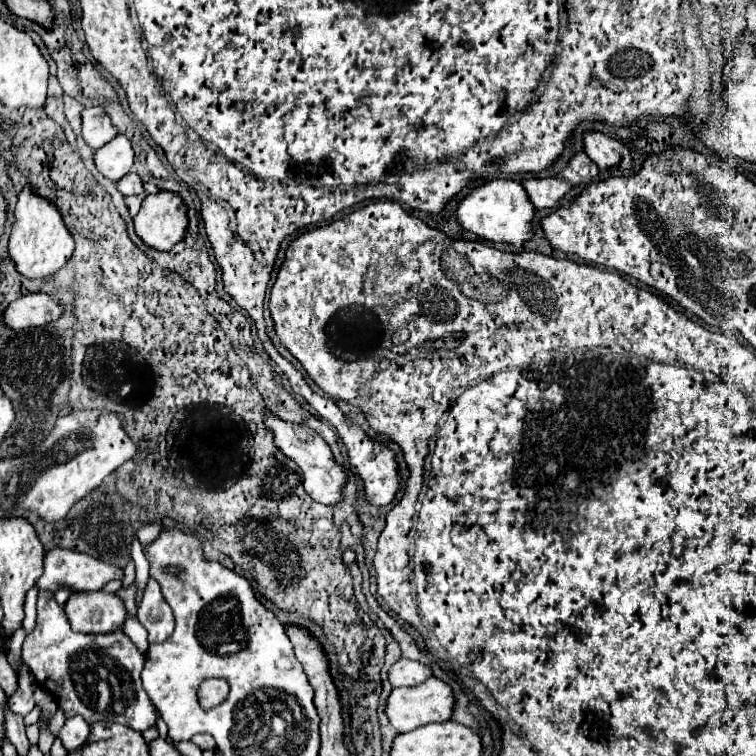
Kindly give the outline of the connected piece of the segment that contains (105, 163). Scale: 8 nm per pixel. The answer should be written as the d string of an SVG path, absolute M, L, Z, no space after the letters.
M117 134L111 142L95 152L95 164L99 172L111 180L121 180L133 168L133 148L125 134Z

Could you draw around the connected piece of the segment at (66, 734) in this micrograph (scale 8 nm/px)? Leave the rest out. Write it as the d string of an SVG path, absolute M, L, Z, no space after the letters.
M75 716L75 718L67 718L61 732L59 732L59 738L63 742L63 746L71 752L71 750L77 750L79 746L83 746L83 742L87 742L89 738L89 726L83 718Z

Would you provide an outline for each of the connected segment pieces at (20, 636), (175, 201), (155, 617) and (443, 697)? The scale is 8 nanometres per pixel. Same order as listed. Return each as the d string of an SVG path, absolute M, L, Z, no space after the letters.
M21 626L21 628L15 630L13 636L11 636L11 658L9 658L9 662L11 662L13 668L15 668L15 664L21 660L21 644L23 644L23 640L25 640L25 628Z
M161 190L149 194L141 202L139 214L133 218L137 236L151 248L171 250L185 238L187 232L187 204L175 192Z
M155 580L147 582L141 606L137 610L139 622L149 632L149 642L163 642L173 632L173 612L161 596Z
M429 678L423 684L415 688L393 688L389 700L387 700L387 716L389 722L399 730L399 732L411 732L423 724L431 722L447 722L453 716L453 706L455 706L455 694L449 684L445 684L439 678Z

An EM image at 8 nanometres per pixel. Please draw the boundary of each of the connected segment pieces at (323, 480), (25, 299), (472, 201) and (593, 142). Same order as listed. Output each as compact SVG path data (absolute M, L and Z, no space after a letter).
M269 410L265 414L265 426L273 430L275 444L279 446L279 450L283 450L283 454L287 454L291 460L295 460L297 466L303 470L305 492L319 504L325 504L325 506L339 504L343 500L343 488L347 484L347 472L341 464L335 462L333 452L327 446L327 442L315 430L311 430L309 426L299 426L299 424L285 422Z
M37 292L37 294L21 296L15 302L11 302L9 308L5 310L3 324L7 324L13 330L43 326L59 320L63 316L63 310L65 308L57 298L45 292Z
M503 178L489 180L483 186L475 188L459 204L457 210L457 220L465 230L489 242L507 242L513 246L523 246L527 240L533 238L533 216L535 216L535 206L531 204L521 182L503 180Z
M591 132L585 134L585 154L601 168L613 168L619 166L623 162L623 158L627 158L627 164L631 164L631 156L629 156L629 148L601 132Z

